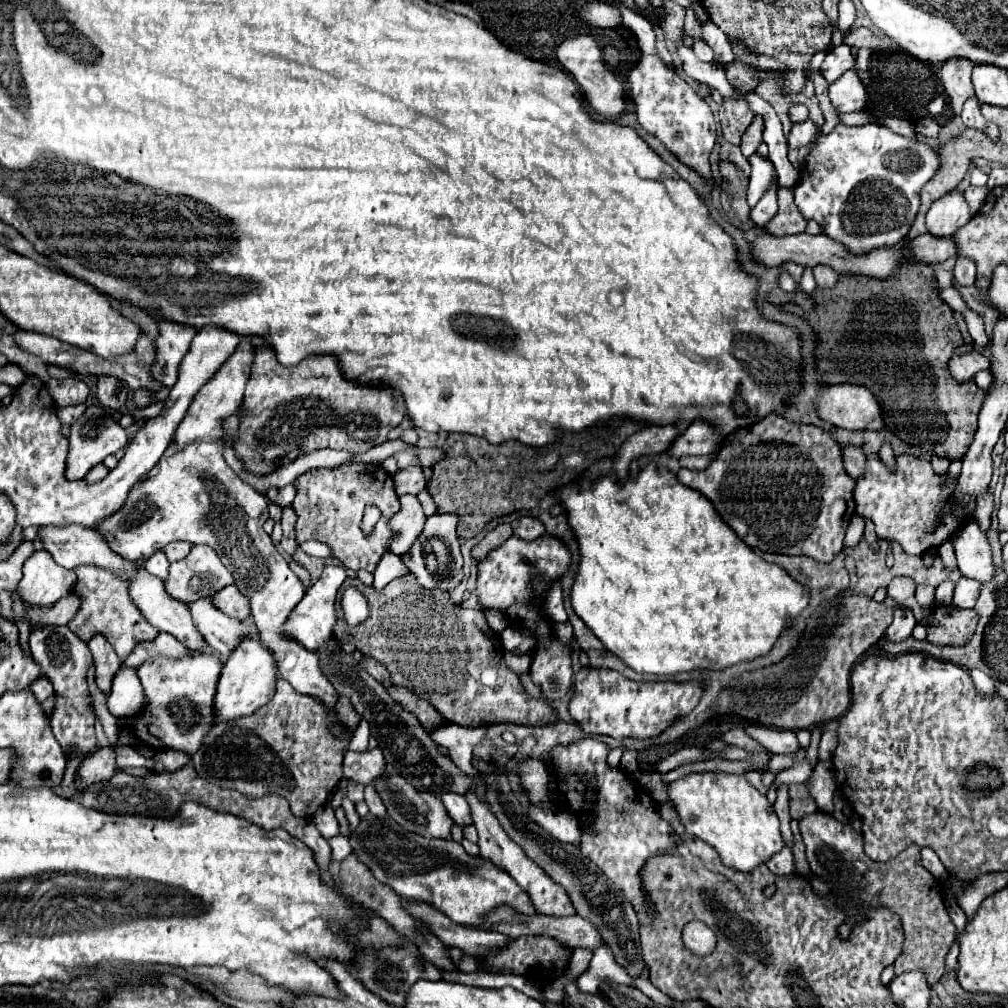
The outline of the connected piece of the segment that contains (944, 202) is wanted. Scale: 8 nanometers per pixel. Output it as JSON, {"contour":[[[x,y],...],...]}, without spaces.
{"contour":[[[952,190],[950,194],[944,194],[940,200],[936,200],[928,214],[926,214],[926,226],[928,232],[936,238],[950,238],[958,228],[962,228],[972,218],[966,200],[960,192]]]}

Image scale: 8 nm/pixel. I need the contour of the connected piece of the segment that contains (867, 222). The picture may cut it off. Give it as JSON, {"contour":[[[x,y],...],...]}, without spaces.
{"contour":[[[838,124],[830,134],[822,136],[806,156],[798,186],[794,190],[794,200],[802,216],[806,220],[816,220],[826,236],[842,242],[854,254],[866,254],[874,248],[896,244],[908,234],[920,208],[920,192],[924,184],[936,176],[940,166],[942,162],[938,152],[926,142],[906,140],[890,128],[878,124],[854,128]]]}

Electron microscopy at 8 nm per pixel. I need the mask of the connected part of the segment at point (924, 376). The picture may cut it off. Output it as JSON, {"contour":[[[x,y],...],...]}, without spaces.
{"contour":[[[904,264],[890,280],[876,280],[858,274],[840,274],[834,288],[818,286],[810,296],[816,302],[812,312],[804,312],[796,304],[786,304],[786,310],[806,316],[820,334],[818,346],[818,370],[826,384],[862,384],[870,386],[878,394],[878,402],[884,406],[884,418],[888,430],[906,442],[910,448],[918,448],[930,454],[946,456],[949,461],[962,460],[970,442],[974,440],[978,412],[982,408],[980,388],[974,382],[956,384],[950,380],[946,362],[956,348],[964,344],[956,326],[950,306],[940,300],[938,284],[932,284],[934,270],[924,264]]]}

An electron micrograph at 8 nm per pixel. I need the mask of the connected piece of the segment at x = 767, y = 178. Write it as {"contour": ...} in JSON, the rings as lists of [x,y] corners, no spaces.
{"contour":[[[752,154],[750,158],[750,166],[752,166],[752,172],[750,172],[750,186],[748,186],[748,204],[750,208],[756,206],[756,202],[770,190],[770,186],[776,184],[776,170],[774,170],[774,164],[760,156],[760,154]]]}

